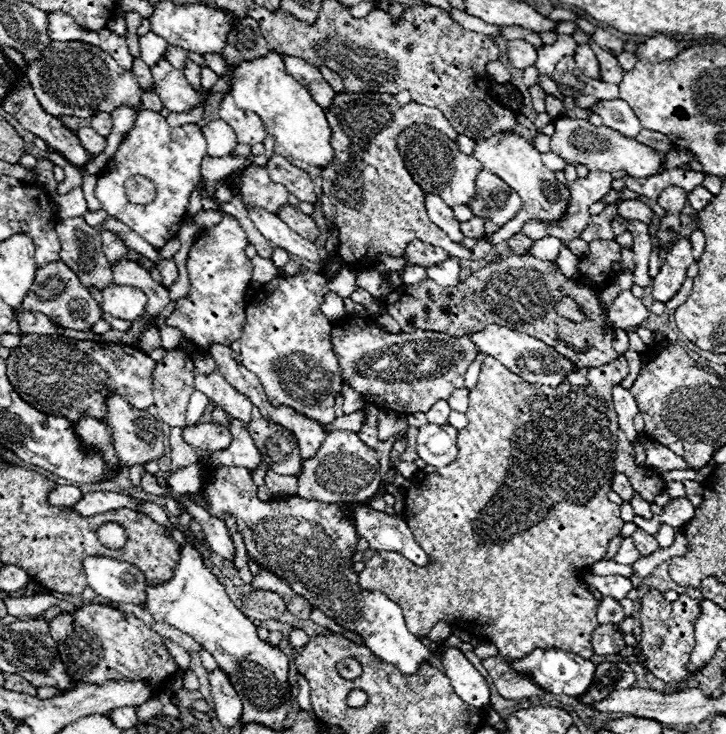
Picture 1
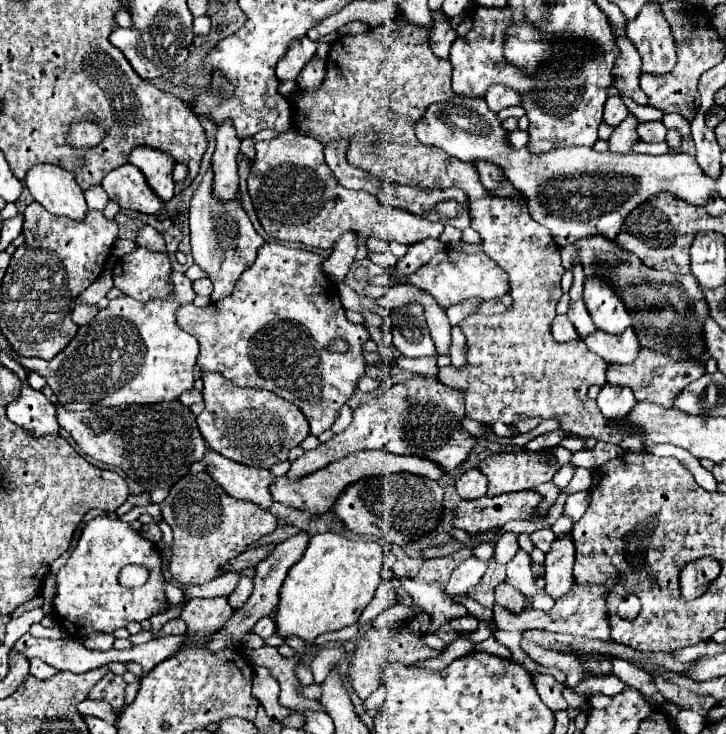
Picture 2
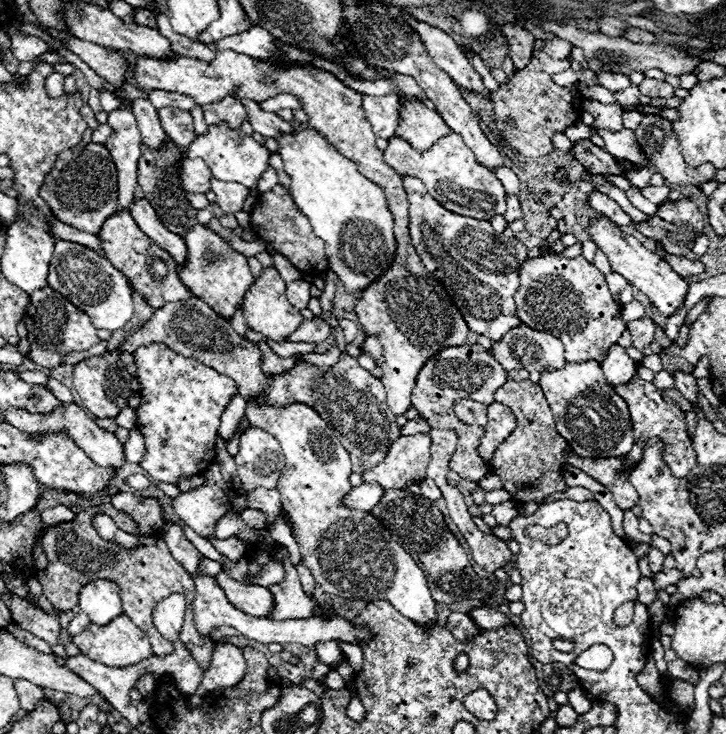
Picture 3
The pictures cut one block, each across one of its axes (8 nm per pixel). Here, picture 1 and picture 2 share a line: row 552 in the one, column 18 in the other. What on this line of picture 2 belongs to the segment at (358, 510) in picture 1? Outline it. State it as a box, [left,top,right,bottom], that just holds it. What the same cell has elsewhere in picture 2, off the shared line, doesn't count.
[6,386,60,438]

